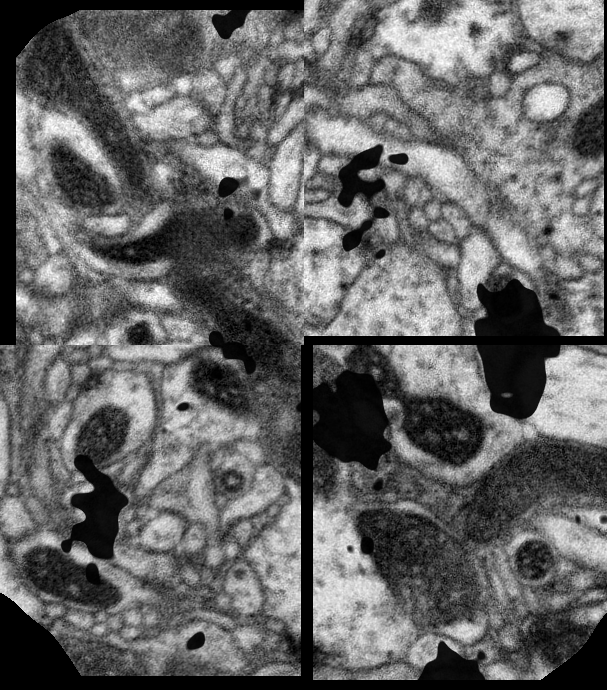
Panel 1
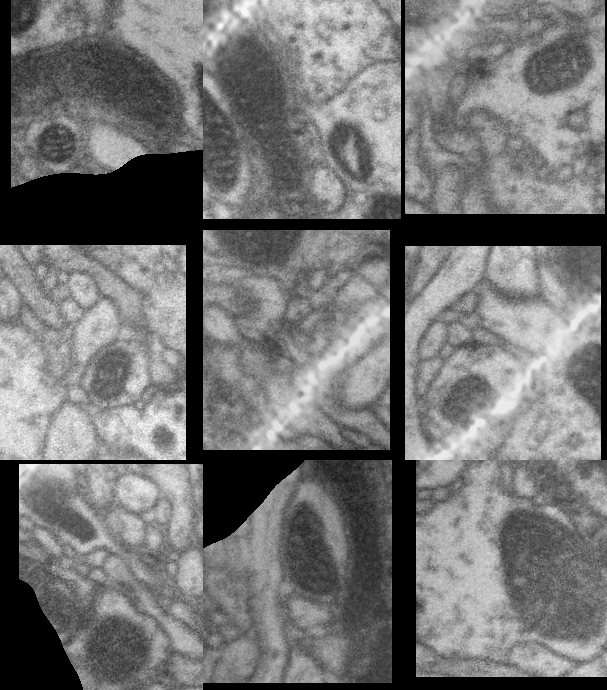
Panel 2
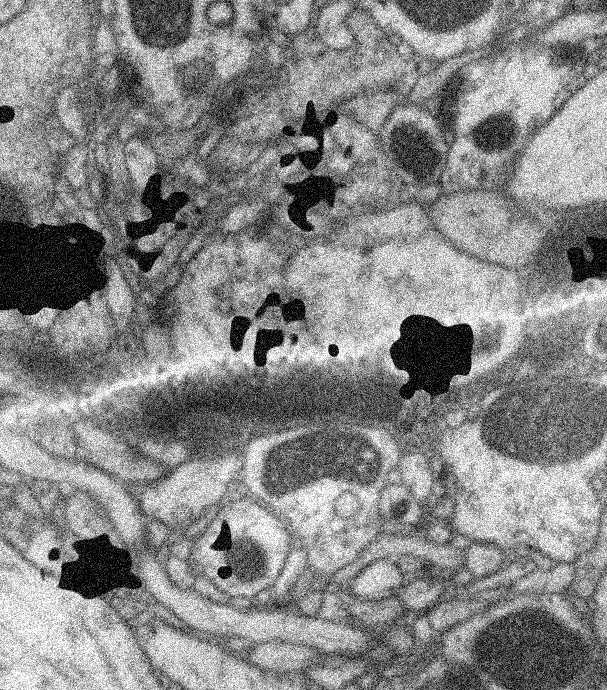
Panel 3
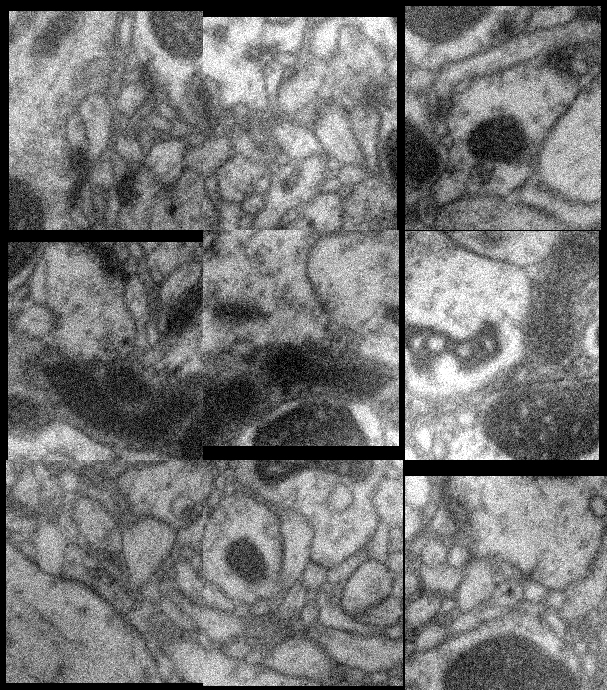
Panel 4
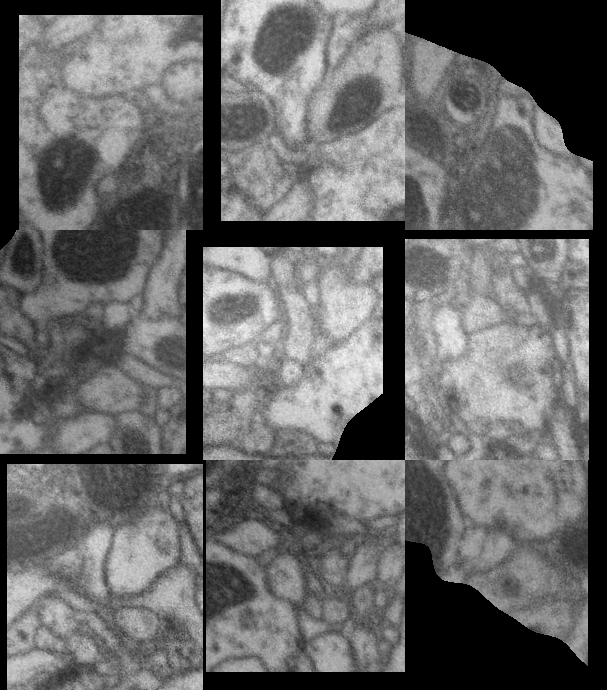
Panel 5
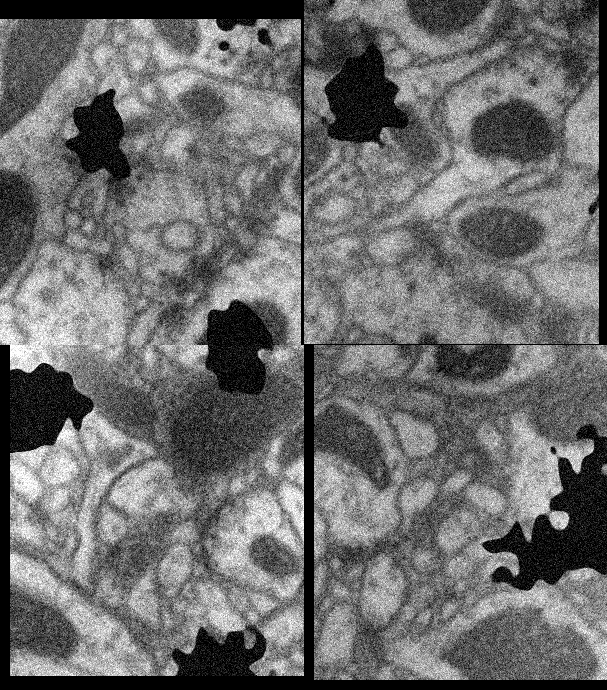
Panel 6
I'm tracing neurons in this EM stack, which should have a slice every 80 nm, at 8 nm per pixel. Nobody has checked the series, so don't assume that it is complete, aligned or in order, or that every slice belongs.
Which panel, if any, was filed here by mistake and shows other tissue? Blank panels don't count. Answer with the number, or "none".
none

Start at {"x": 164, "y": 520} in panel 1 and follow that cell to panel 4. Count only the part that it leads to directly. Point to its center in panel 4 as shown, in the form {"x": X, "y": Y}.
{"x": 371, "y": 583}

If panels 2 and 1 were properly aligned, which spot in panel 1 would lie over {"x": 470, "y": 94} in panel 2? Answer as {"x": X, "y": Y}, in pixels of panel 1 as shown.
{"x": 369, "y": 54}

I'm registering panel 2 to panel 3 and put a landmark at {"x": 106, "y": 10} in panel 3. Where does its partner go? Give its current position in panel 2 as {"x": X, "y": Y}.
{"x": 543, "y": 18}

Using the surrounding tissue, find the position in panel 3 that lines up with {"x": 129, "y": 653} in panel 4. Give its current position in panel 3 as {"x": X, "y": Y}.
{"x": 125, "y": 650}

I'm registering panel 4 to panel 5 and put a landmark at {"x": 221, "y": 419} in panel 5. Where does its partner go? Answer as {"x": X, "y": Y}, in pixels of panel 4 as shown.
{"x": 166, "y": 630}

